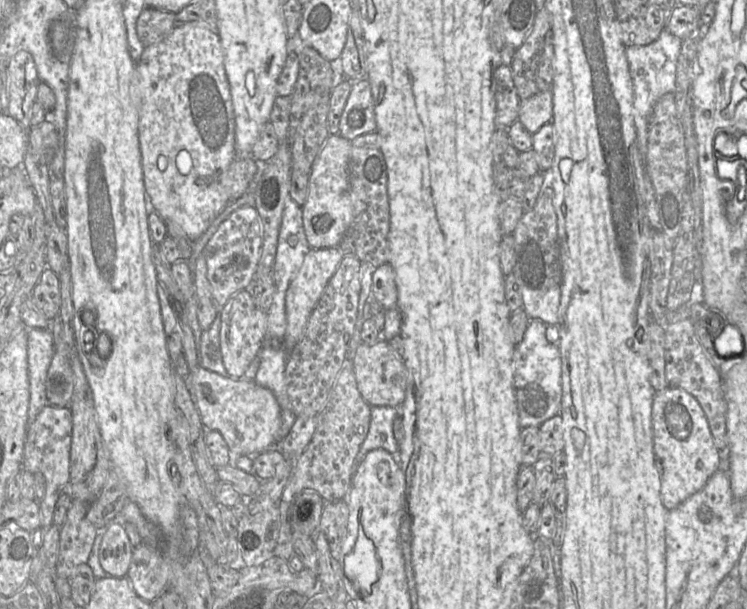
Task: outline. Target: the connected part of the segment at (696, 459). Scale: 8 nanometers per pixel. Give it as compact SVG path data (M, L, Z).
M668 386L655 392L652 432L654 464L660 476L661 502L669 511L701 490L709 478L724 466L724 457L714 444L700 404L682 389Z

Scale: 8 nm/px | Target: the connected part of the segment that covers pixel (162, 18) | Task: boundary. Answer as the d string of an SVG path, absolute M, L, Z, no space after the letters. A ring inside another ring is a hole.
M145 7L136 22L139 40L144 47L160 42L177 26L176 13Z

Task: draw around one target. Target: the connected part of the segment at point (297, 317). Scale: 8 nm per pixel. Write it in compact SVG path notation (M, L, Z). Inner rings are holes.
M339 247L311 249L304 257L296 277L290 283L285 297L287 328L285 343L291 350L302 338L309 317L318 303L328 281L336 272L343 258Z

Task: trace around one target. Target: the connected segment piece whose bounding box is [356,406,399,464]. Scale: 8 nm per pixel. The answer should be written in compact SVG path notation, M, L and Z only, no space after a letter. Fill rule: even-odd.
M371 406L371 419L367 436L356 457L360 464L366 454L374 449L382 448L390 454L396 454L399 444L395 439L393 424L399 415L399 408L390 406Z

